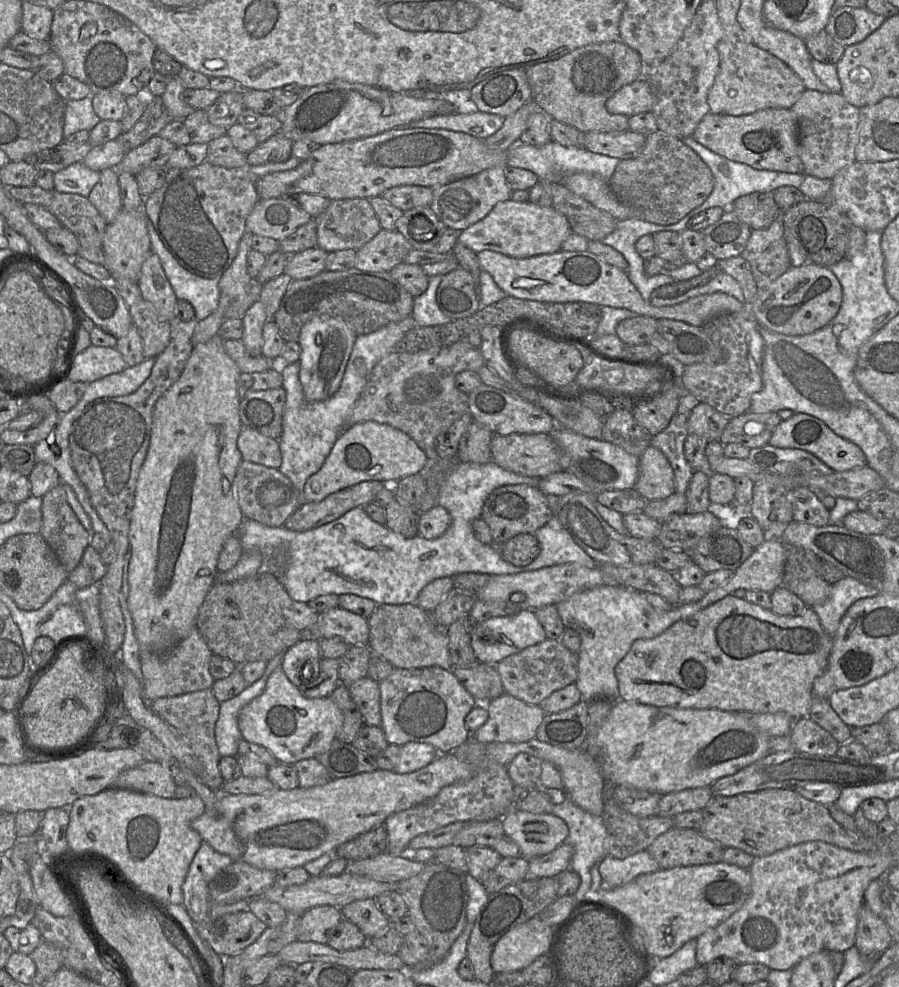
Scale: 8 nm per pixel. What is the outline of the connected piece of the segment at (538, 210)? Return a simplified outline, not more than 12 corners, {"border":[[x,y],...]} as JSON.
{"border":[[498,202],[459,242],[512,258],[553,254],[572,234],[552,207]]}

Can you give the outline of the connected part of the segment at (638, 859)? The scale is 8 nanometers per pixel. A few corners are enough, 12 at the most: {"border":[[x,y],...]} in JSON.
{"border":[[647,850],[598,863],[603,888],[623,886],[659,864]]}

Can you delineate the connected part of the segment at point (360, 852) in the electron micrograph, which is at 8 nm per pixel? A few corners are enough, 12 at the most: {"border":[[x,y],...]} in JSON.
{"border":[[383,825],[341,844],[334,856],[351,861],[387,852]]}

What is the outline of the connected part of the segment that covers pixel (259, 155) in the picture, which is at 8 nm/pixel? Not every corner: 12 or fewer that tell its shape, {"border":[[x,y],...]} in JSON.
{"border":[[281,131],[247,154],[247,166],[286,161],[293,142]]}

